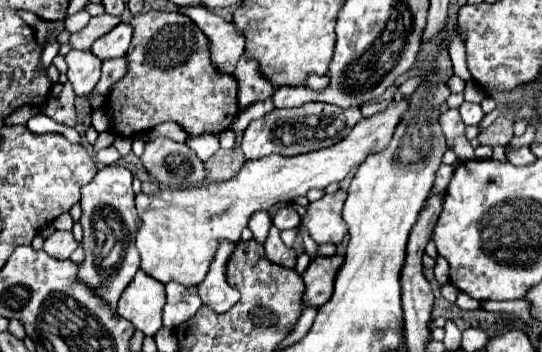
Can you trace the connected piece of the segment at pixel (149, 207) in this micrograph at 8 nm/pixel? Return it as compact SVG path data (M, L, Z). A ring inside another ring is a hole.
M406 98L394 100L386 110L360 120L342 142L330 148L300 154L296 158L270 154L260 160L248 160L234 178L220 184L160 188L156 194L136 194L136 210L140 216L136 234L136 248L142 256L140 270L162 284L174 280L184 286L196 286L206 278L218 242L238 242L240 232L258 210L268 210L274 204L288 204L296 196L306 196L312 188L326 188L332 182L342 182L370 152L382 150L392 140L406 110Z

